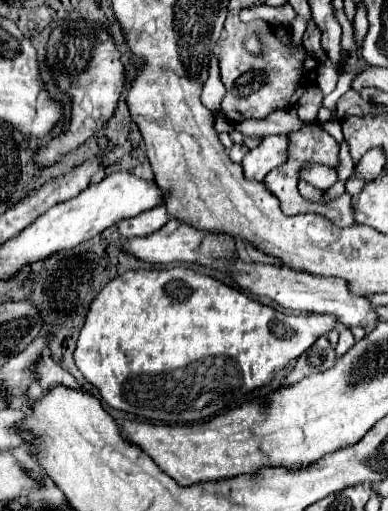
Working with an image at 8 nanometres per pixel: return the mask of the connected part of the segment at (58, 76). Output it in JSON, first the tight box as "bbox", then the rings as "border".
{"bbox":[34,19,126,169],"border":[[[72,19],[50,31],[50,39],[46,43],[46,65],[50,67],[50,75],[56,87],[70,95],[72,113],[62,133],[36,149],[34,165],[40,169],[54,165],[64,155],[76,151],[96,131],[100,131],[104,123],[114,115],[126,83],[126,67],[122,65],[122,55],[114,43],[112,33],[100,23],[86,19]]]}

